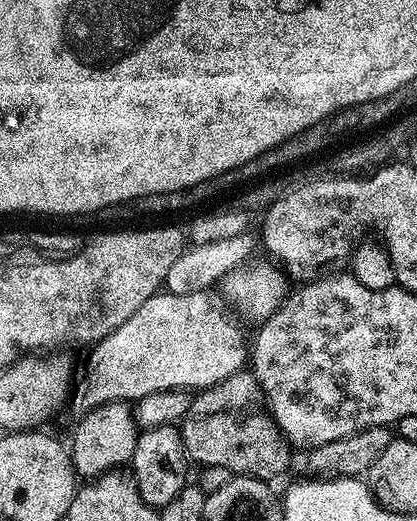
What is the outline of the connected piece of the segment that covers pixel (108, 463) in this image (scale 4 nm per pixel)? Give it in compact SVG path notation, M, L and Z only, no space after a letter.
M126 401L100 404L82 416L85 417L78 422L77 429L73 432L73 444L71 443L73 470L78 477L98 478L132 461L139 429L133 417L133 409Z

